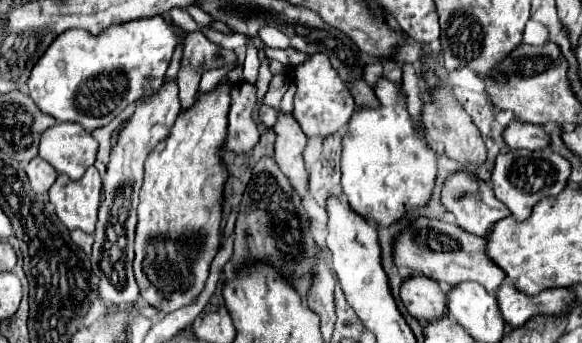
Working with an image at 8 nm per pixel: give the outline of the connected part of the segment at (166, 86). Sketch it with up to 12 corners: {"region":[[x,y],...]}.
{"region":[[177,81],[137,103],[111,151],[93,243],[109,307],[133,305],[143,163],[179,115]]}

